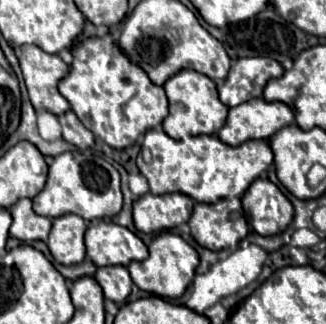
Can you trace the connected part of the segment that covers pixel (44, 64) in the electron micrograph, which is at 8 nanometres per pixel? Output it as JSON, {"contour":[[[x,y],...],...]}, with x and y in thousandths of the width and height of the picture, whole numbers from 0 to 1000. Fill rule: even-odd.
{"contour":[[[77,136],[58,148],[58,198],[107,340],[138,333],[175,358],[212,340],[212,315],[175,278],[212,204],[175,167],[144,167],[107,136]]]}

